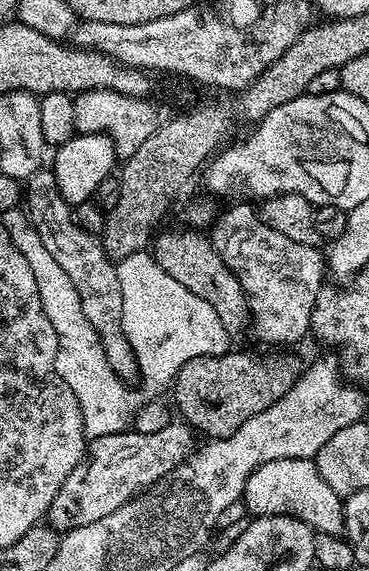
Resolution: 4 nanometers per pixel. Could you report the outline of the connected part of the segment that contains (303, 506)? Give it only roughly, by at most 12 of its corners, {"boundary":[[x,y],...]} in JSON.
{"boundary":[[314,458],[269,460],[241,502],[316,533],[343,531],[343,501]]}

